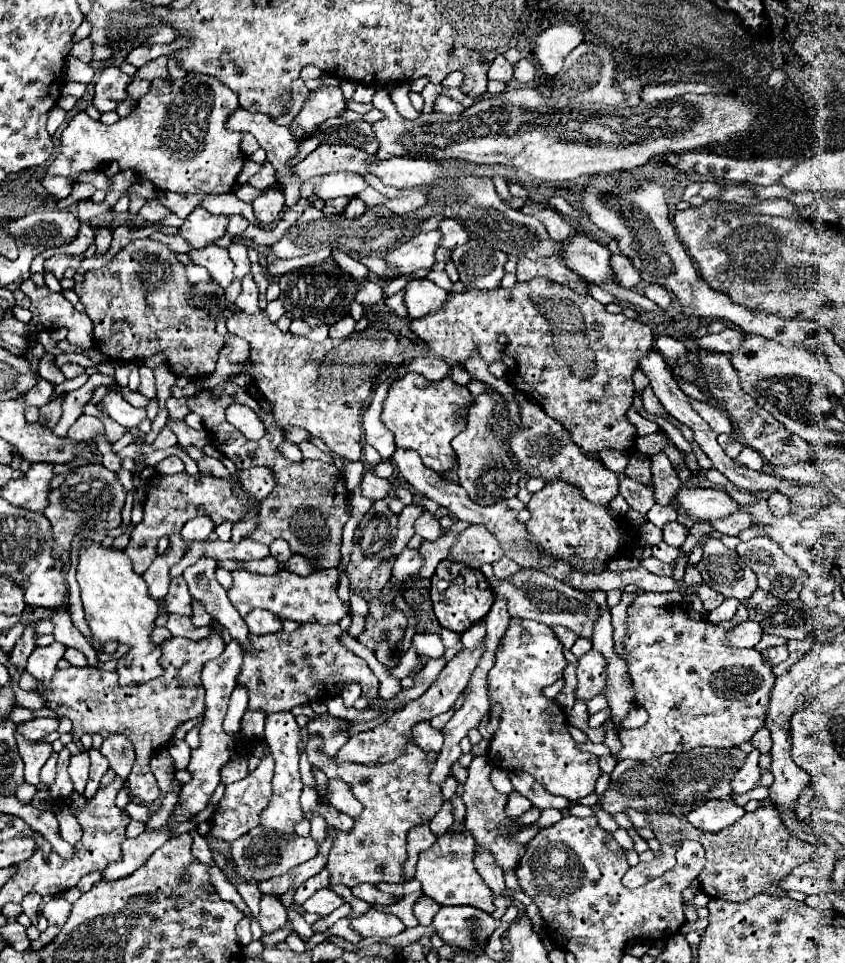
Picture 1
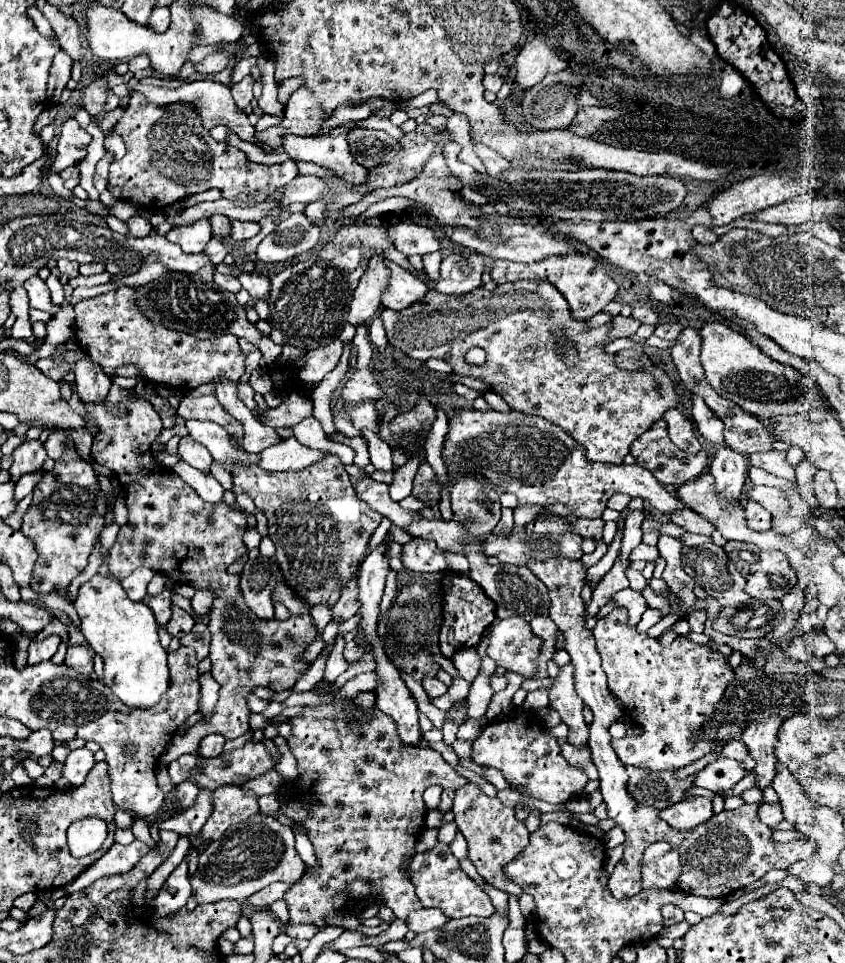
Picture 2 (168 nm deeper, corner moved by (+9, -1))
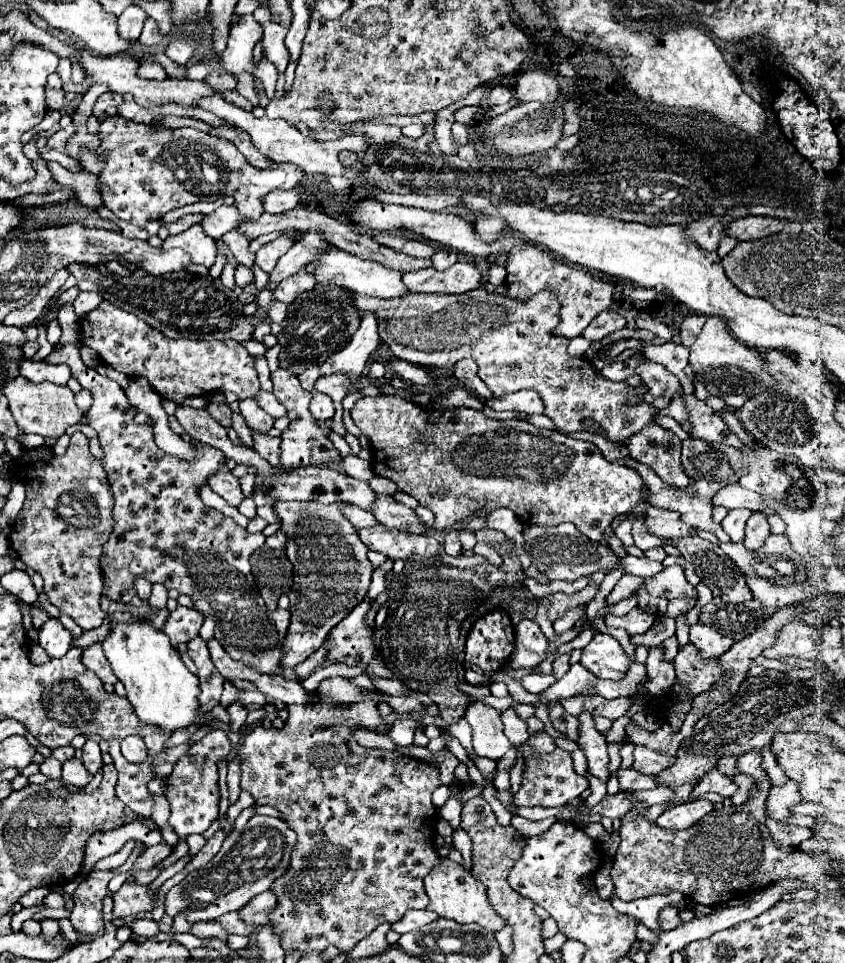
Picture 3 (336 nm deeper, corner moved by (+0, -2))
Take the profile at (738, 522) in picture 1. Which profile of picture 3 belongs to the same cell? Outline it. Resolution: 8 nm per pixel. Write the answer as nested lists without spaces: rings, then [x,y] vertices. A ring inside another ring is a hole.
[[[648,507],[646,511],[646,529],[650,535],[656,537],[666,537],[666,539],[680,539],[680,537],[688,537],[694,535],[696,529],[684,525],[676,513],[668,513],[666,509],[652,509]]]

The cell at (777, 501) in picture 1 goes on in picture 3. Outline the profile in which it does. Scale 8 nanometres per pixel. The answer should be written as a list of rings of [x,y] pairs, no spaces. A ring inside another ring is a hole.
[[[752,513],[752,517],[746,523],[746,539],[744,539],[744,547],[748,551],[758,551],[764,545],[764,539],[770,535],[768,523],[766,523],[766,515],[764,513]]]

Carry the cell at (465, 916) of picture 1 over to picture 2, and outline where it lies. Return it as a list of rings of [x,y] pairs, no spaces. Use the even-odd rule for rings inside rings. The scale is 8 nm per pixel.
[[[423,908],[423,910],[417,910],[413,914],[409,914],[407,918],[407,928],[413,930],[413,932],[429,932],[429,930],[437,930],[437,928],[443,928],[447,924],[447,916],[443,916],[443,912],[439,908]]]

